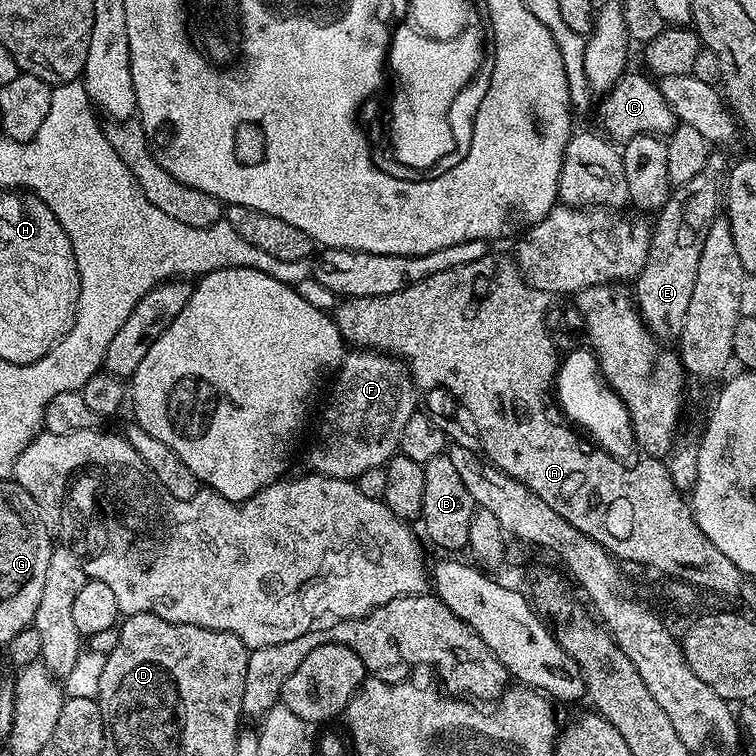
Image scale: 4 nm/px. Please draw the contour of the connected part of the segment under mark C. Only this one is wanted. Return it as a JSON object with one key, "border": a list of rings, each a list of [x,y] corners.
{"border":[[[625,71],[620,81],[603,93],[599,125],[603,135],[620,146],[635,136],[668,138],[678,125],[674,110],[670,110],[670,102],[662,98],[662,90],[655,79],[649,78],[643,71],[632,71]]]}

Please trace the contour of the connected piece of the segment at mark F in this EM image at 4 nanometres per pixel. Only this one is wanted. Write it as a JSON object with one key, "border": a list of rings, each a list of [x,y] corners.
{"border":[[[375,350],[349,351],[331,384],[332,393],[328,396],[324,417],[320,420],[320,433],[316,436],[316,445],[308,452],[308,464],[312,467],[309,469],[317,476],[355,481],[356,477],[366,474],[366,470],[383,468],[397,455],[400,437],[406,430],[406,422],[410,422],[410,418],[418,410],[418,393],[408,372],[408,365],[404,361],[388,355],[387,352]]]}

